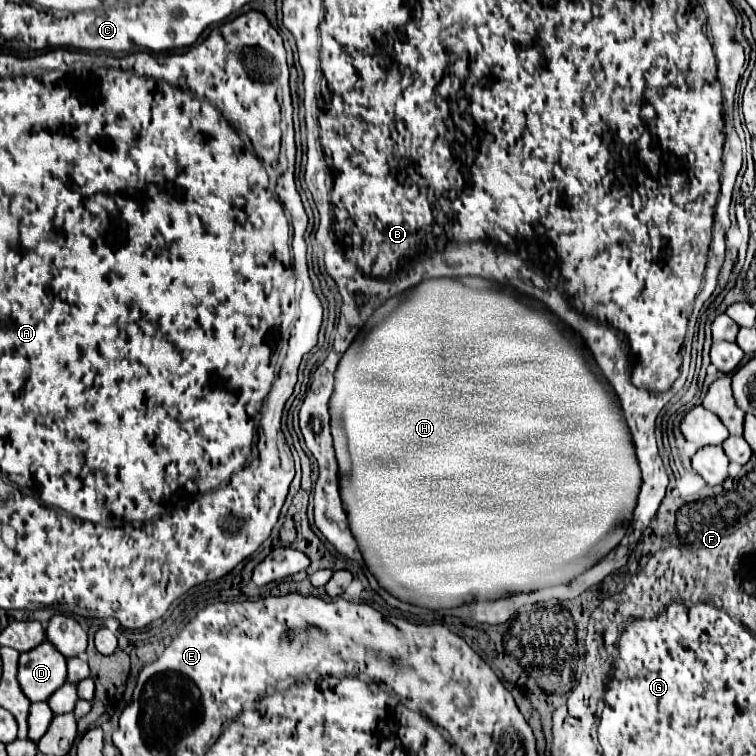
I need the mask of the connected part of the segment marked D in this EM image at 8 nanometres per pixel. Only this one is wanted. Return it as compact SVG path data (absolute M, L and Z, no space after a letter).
M43 641L39 647L21 653L17 681L31 703L47 701L67 679L65 657Z

